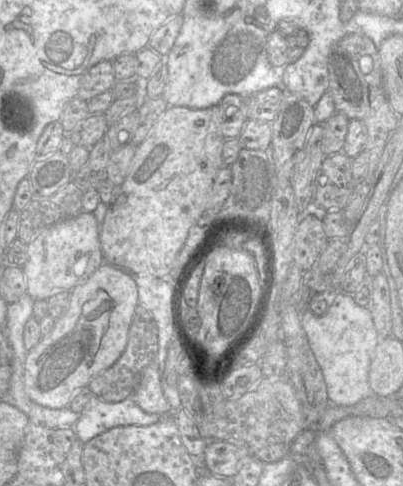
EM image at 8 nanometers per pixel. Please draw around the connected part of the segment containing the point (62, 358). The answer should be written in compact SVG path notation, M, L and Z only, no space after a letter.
M103 262L84 283L77 285L70 291L70 302L66 312L61 317L56 319L56 323L52 331L48 335L41 337L40 341L27 352L24 365L24 390L30 400L43 407L51 409L66 408L72 397L79 389L87 387L89 382L95 376L111 367L119 359L126 348L129 328L134 316L135 308L138 305L138 288L132 275L137 274L131 274L129 271L124 271L121 268Z

